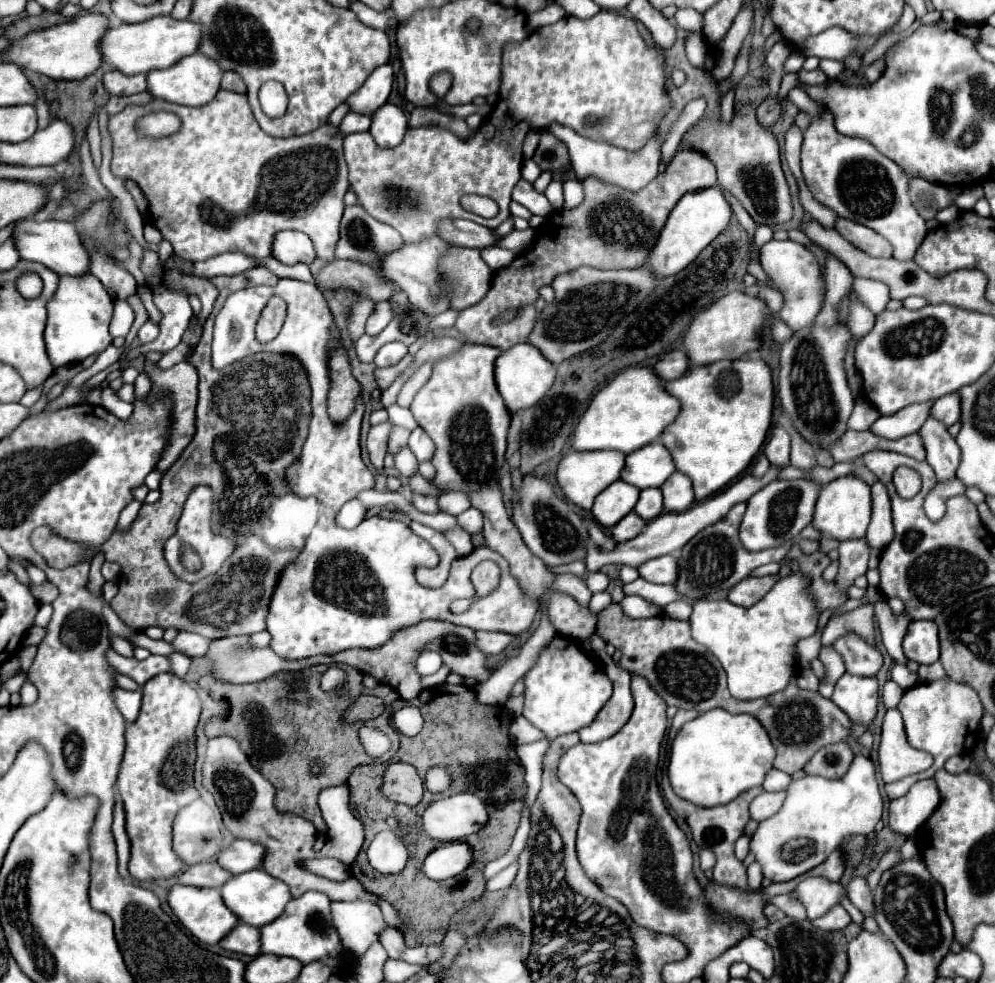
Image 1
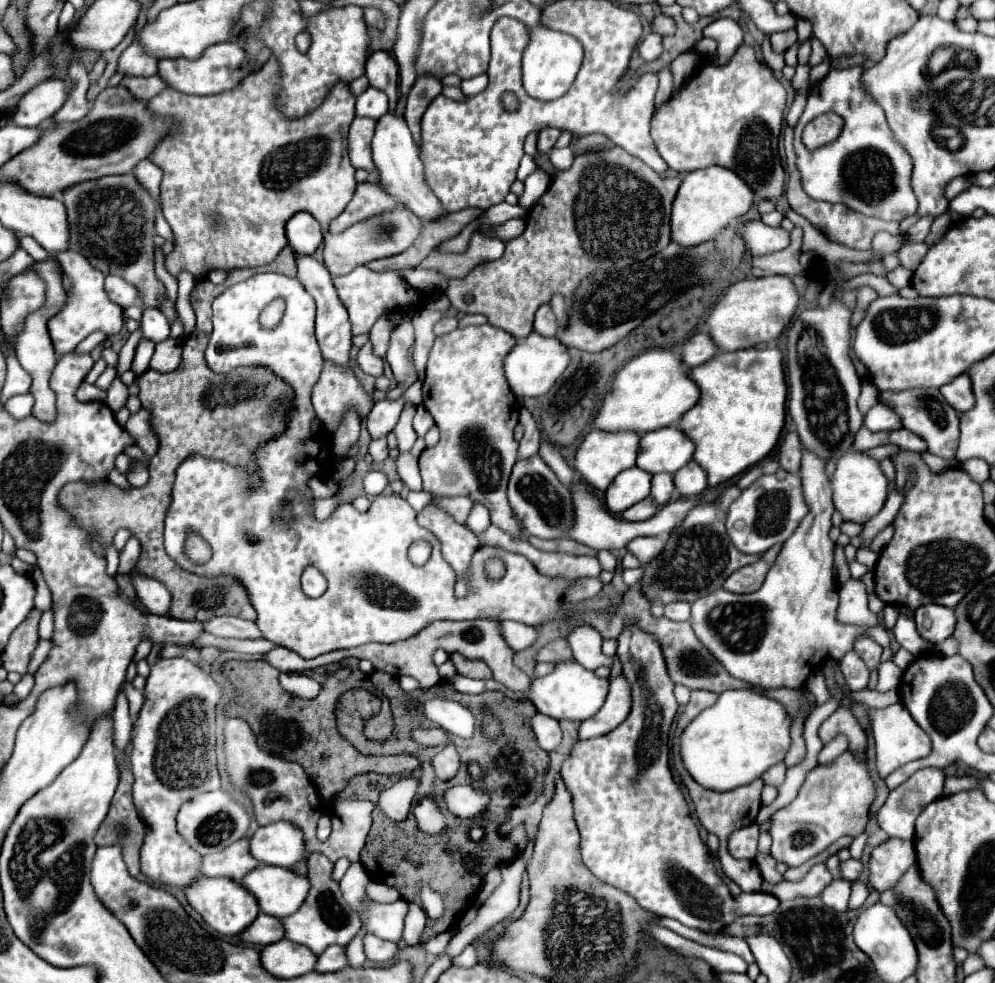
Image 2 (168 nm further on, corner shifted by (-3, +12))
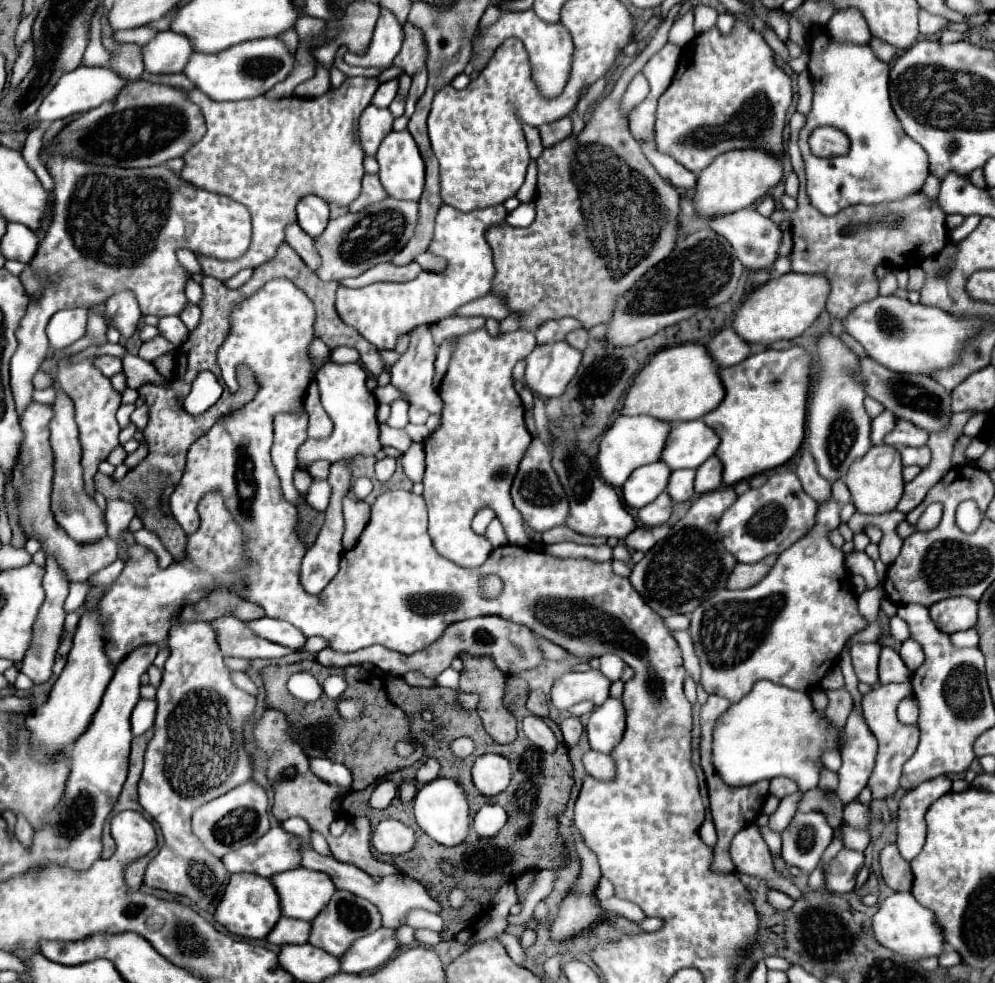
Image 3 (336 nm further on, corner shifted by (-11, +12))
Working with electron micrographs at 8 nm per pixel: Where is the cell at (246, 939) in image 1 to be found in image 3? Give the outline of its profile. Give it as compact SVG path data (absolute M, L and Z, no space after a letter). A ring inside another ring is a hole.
M281 917L279 923L269 933L267 941L273 945L293 945L293 943L305 943L309 939L311 923L301 919L289 919Z

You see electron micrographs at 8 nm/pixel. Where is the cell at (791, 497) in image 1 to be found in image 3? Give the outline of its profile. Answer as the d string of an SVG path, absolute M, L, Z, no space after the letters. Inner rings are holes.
M775 471L773 475L769 475L767 483L761 489L749 489L741 497L737 497L737 501L717 521L717 533L721 535L723 547L739 563L757 563L767 555L773 555L773 553L779 555L781 551L789 549L797 539L805 537L815 525L815 513L817 513L817 503L813 503L813 499L803 491L797 475L793 471L783 471L783 473Z

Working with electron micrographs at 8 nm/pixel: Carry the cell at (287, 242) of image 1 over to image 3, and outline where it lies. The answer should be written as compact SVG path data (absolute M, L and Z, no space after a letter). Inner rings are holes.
M305 195L297 203L297 221L307 235L321 235L329 221L329 203L319 195Z

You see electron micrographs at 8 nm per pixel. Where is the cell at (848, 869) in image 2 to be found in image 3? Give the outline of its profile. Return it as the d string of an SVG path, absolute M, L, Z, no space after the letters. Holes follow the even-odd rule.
M843 847L827 865L823 865L825 873L825 889L829 893L849 893L855 887L855 877L863 867L863 853Z

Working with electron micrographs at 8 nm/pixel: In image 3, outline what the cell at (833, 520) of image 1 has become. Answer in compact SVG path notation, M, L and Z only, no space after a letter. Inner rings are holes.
M873 445L863 459L853 463L853 467L847 473L847 487L851 491L851 501L857 507L859 513L869 513L869 515L879 515L879 513L889 513L897 507L901 495L903 495L903 463L901 455L895 447L889 445Z

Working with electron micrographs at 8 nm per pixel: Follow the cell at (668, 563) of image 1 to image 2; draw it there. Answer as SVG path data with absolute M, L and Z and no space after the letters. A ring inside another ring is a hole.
M637 537L627 545L627 549L641 561L641 565L647 565L653 559L657 559L663 547L665 547L665 541L661 537Z

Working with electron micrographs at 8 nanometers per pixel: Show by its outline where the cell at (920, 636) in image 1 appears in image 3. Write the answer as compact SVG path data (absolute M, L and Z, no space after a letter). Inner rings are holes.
M969 597L943 599L929 607L931 619L945 633L957 633L975 627L977 623L977 601Z

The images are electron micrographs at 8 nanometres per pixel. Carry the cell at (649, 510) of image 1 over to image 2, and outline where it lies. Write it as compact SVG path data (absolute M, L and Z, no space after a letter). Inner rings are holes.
M657 473L651 479L651 497L657 505L665 505L669 503L669 499L675 493L675 485L673 485L673 475L669 473Z

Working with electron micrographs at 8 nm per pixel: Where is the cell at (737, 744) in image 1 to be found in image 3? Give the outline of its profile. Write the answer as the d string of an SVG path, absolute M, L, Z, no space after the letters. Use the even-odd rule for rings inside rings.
M757 681L749 695L731 705L717 721L713 733L713 765L723 781L741 787L761 779L789 777L797 781L801 791L815 789L823 769L821 755L839 749L841 729L833 727L819 713L811 697L801 691L775 685L771 681Z

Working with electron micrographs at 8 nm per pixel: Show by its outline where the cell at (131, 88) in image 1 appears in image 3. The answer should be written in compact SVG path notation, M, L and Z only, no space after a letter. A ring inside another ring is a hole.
M175 31L157 33L153 41L143 47L145 71L149 73L181 73L193 55L193 41Z

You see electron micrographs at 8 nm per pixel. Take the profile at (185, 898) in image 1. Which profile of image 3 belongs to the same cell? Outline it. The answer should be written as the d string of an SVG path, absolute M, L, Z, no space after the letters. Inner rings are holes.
M251 873L231 875L231 881L225 887L223 899L217 905L215 921L219 921L233 935L241 935L249 939L265 939L279 919L281 919L279 895L271 879L261 875L251 875Z

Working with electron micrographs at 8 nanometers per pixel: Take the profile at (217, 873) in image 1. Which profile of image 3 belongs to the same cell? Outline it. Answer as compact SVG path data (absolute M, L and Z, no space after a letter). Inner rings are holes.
M271 827L261 839L231 851L221 861L229 873L255 873L271 877L301 867L301 845L297 835L289 835L281 827Z

